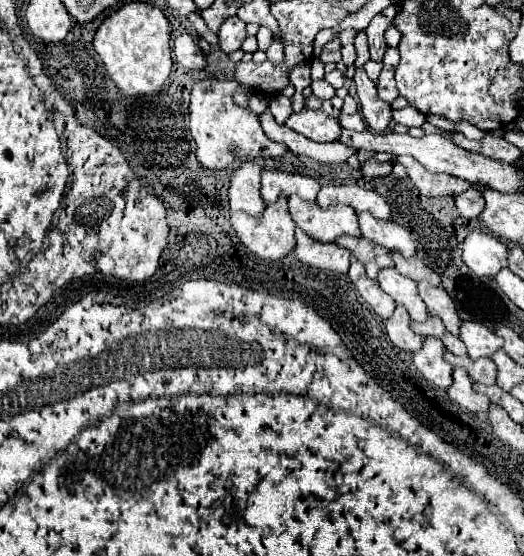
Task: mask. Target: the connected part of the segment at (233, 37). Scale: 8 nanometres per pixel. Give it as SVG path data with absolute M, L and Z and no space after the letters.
M234 16L234 18L228 18L222 26L220 26L220 32L218 32L218 38L220 38L220 46L226 54L232 54L236 52L244 38L246 38L246 24Z

